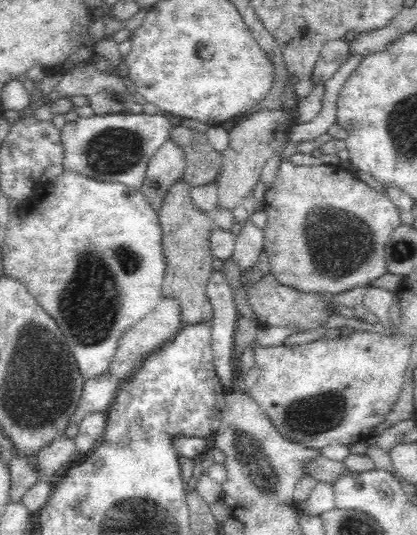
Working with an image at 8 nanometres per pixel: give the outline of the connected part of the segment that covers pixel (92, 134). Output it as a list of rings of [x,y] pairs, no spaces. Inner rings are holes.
[[[115,113],[108,115],[93,115],[91,117],[78,117],[76,121],[66,122],[60,130],[62,141],[64,171],[78,171],[82,176],[86,175],[100,181],[122,183],[126,186],[139,189],[143,183],[146,167],[150,158],[166,140],[169,132],[174,128],[165,114],[142,113]]]

